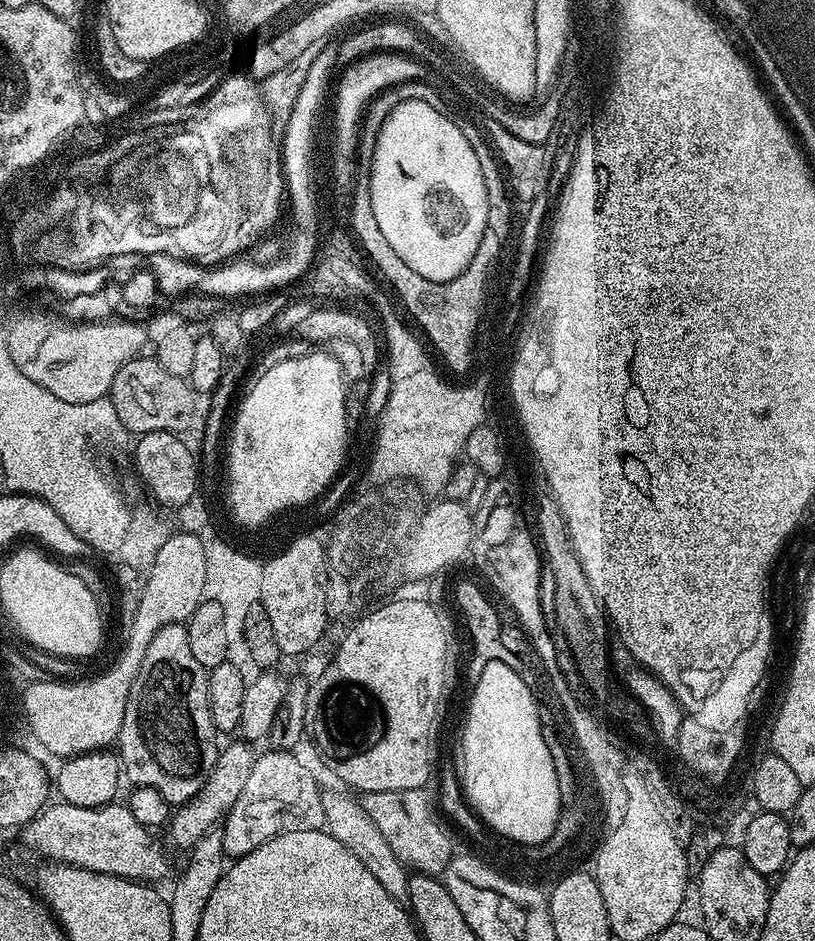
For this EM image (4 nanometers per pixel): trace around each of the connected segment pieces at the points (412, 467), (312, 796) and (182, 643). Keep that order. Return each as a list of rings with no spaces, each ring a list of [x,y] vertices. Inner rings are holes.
[[[406,325],[386,337],[384,350],[392,350],[398,378],[394,378],[396,394],[386,394],[383,401],[370,458],[370,480],[378,484],[403,480],[417,484],[425,495],[439,495],[467,449],[470,434],[485,423],[487,395],[481,387],[458,387],[436,375],[432,358],[422,358],[418,344],[406,334]]]
[[[271,750],[272,752],[260,752],[257,755],[254,766],[250,770],[250,778],[246,778],[246,786],[242,794],[234,802],[234,806],[222,821],[224,833],[224,851],[229,857],[239,858],[250,854],[258,846],[270,842],[283,832],[311,832],[321,831],[325,827],[324,811],[322,810],[321,785],[316,785],[312,772],[291,751]]]
[[[183,623],[162,626],[162,630],[158,630],[158,634],[154,634],[154,642],[150,642],[150,646],[146,646],[146,658],[142,658],[142,666],[138,670],[138,674],[130,686],[130,694],[126,698],[126,714],[122,718],[122,730],[118,741],[118,755],[123,775],[126,777],[127,783],[129,780],[129,785],[158,790],[158,794],[162,794],[162,798],[166,798],[166,802],[170,806],[186,804],[190,798],[194,798],[204,788],[204,784],[214,770],[218,755],[216,739],[218,739],[218,733],[210,718],[210,706],[208,705],[208,672],[202,666],[198,666],[194,654],[190,654],[187,627]]]

